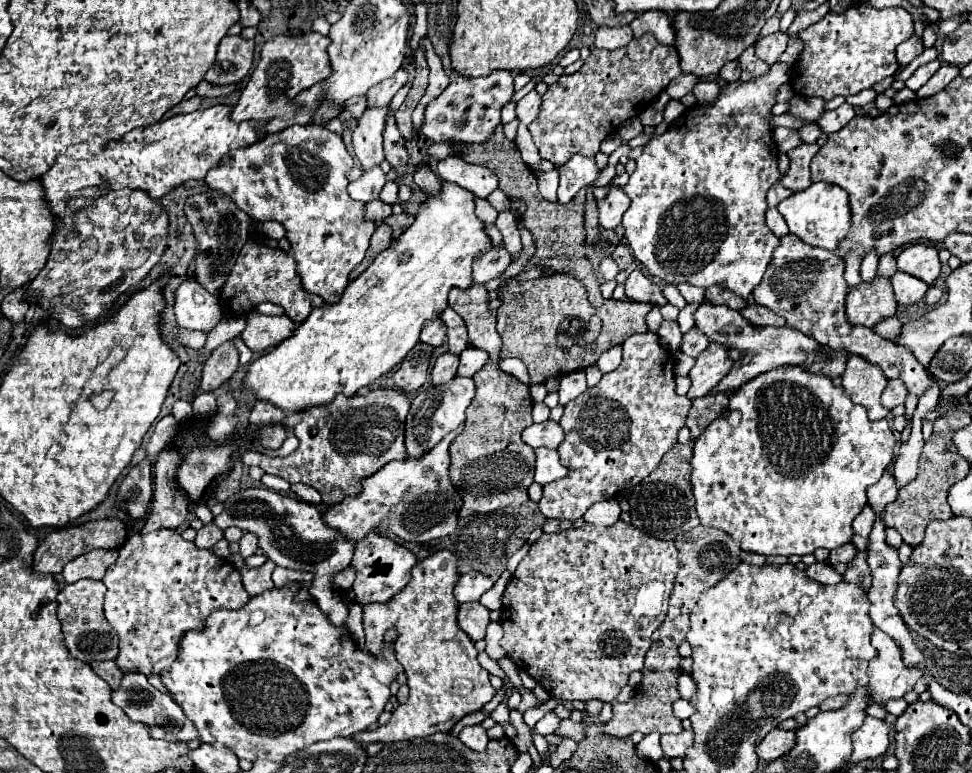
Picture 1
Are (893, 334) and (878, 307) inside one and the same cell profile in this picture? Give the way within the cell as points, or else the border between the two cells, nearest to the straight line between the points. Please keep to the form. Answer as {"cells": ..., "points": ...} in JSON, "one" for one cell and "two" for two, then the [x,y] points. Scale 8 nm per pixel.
{"cells":"two","points":[[872,329],[873,327],[875,327],[877,323],[880,323],[880,320],[888,319],[888,316],[893,316],[896,314]]}

